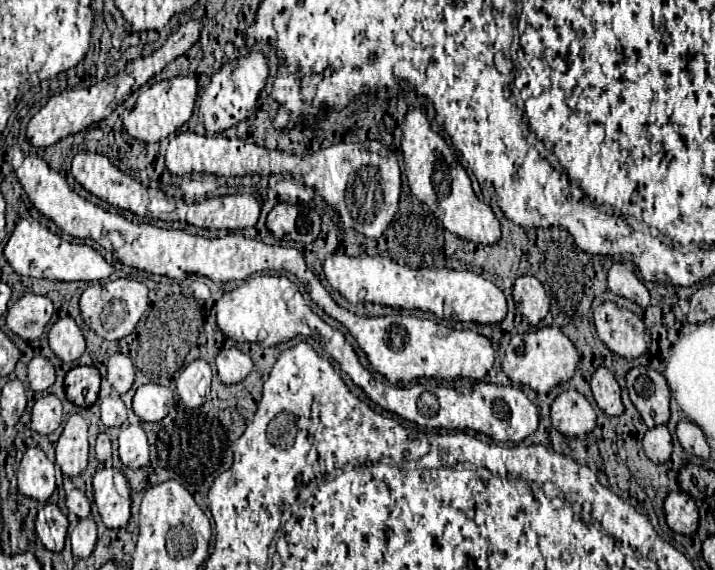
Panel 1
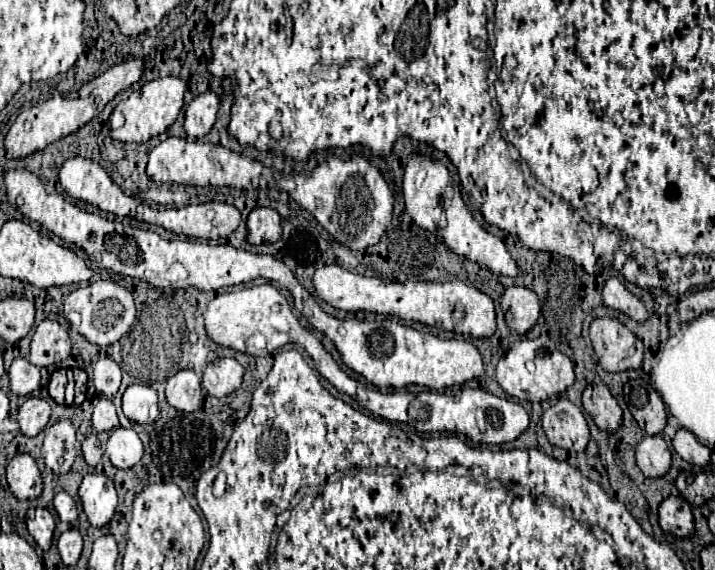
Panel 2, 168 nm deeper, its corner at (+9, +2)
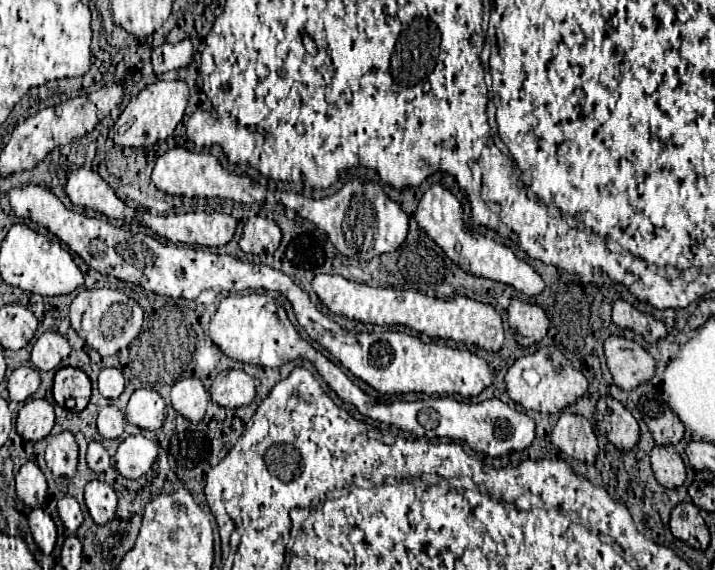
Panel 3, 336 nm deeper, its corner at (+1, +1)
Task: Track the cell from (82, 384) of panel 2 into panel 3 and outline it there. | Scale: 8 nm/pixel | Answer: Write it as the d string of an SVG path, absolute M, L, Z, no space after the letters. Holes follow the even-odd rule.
M59 368L53 384L53 398L59 406L65 406L65 400L73 398L75 410L81 412L91 396L91 380L81 368Z

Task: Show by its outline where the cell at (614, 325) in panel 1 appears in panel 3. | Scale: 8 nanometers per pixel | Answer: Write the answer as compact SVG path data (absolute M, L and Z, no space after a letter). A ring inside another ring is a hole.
M609 336L605 342L605 356L613 382L621 390L629 392L639 384L649 382L655 374L651 354L633 340Z

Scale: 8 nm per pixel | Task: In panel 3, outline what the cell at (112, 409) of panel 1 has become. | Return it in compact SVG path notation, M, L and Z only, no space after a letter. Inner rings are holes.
M105 406L97 418L97 430L103 438L119 438L125 428L125 414L115 406Z

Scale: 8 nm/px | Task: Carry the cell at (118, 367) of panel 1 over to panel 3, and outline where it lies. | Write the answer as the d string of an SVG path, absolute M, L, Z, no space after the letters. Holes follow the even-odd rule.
M117 368L101 370L101 374L99 374L99 392L101 392L101 396L115 400L123 392L123 386L125 386L123 374Z

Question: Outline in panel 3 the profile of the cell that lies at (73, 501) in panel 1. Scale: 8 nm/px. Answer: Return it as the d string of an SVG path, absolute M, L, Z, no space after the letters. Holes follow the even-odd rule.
M63 496L59 500L59 518L69 532L75 532L81 526L81 522L83 522L81 506L73 496Z

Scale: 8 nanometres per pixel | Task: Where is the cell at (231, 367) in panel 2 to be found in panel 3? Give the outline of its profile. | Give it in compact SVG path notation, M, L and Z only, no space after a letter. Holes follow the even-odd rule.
M243 370L219 372L211 384L211 400L225 408L249 406L255 400L255 384Z

